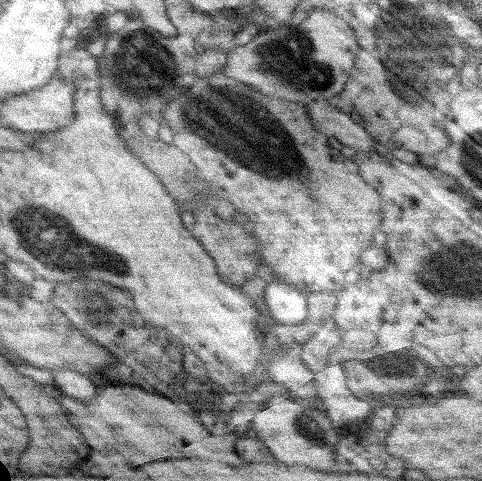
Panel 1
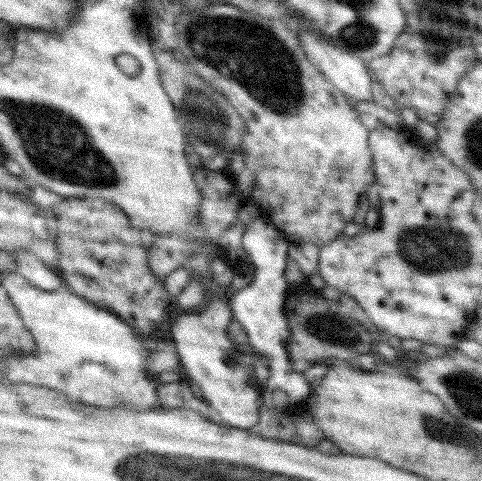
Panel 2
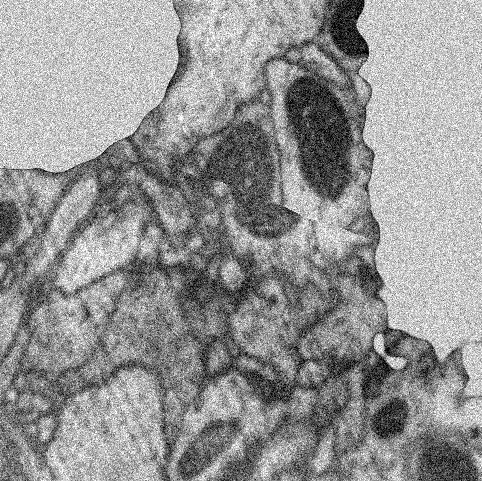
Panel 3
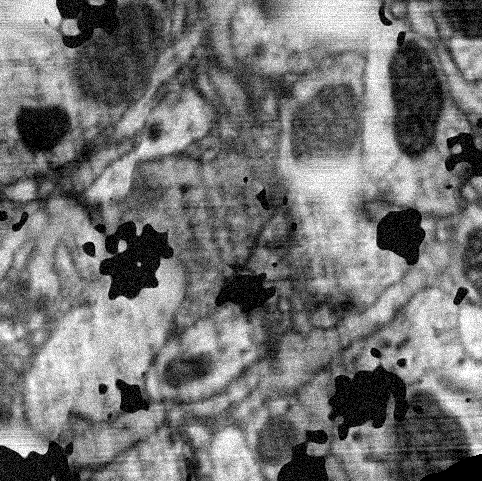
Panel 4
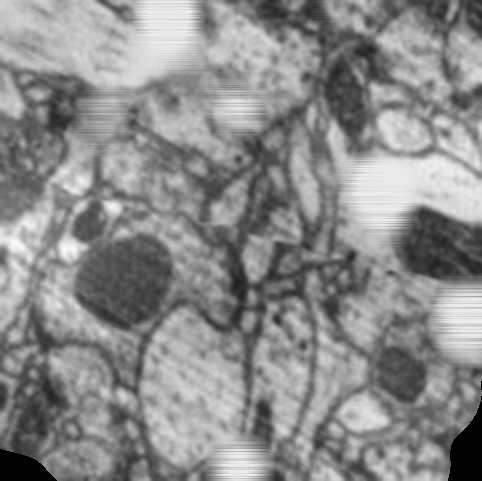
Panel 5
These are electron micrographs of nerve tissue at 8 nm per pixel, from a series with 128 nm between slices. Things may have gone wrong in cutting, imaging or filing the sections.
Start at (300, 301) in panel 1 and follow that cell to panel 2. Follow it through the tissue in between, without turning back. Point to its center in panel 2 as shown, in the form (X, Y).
(260, 307)

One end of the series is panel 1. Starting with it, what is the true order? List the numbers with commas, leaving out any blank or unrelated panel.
1, 2, 3, 4, 5

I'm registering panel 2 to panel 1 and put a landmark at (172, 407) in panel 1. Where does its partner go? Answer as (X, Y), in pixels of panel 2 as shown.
(144, 332)

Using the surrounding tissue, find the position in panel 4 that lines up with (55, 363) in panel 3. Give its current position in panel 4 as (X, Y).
(64, 285)

